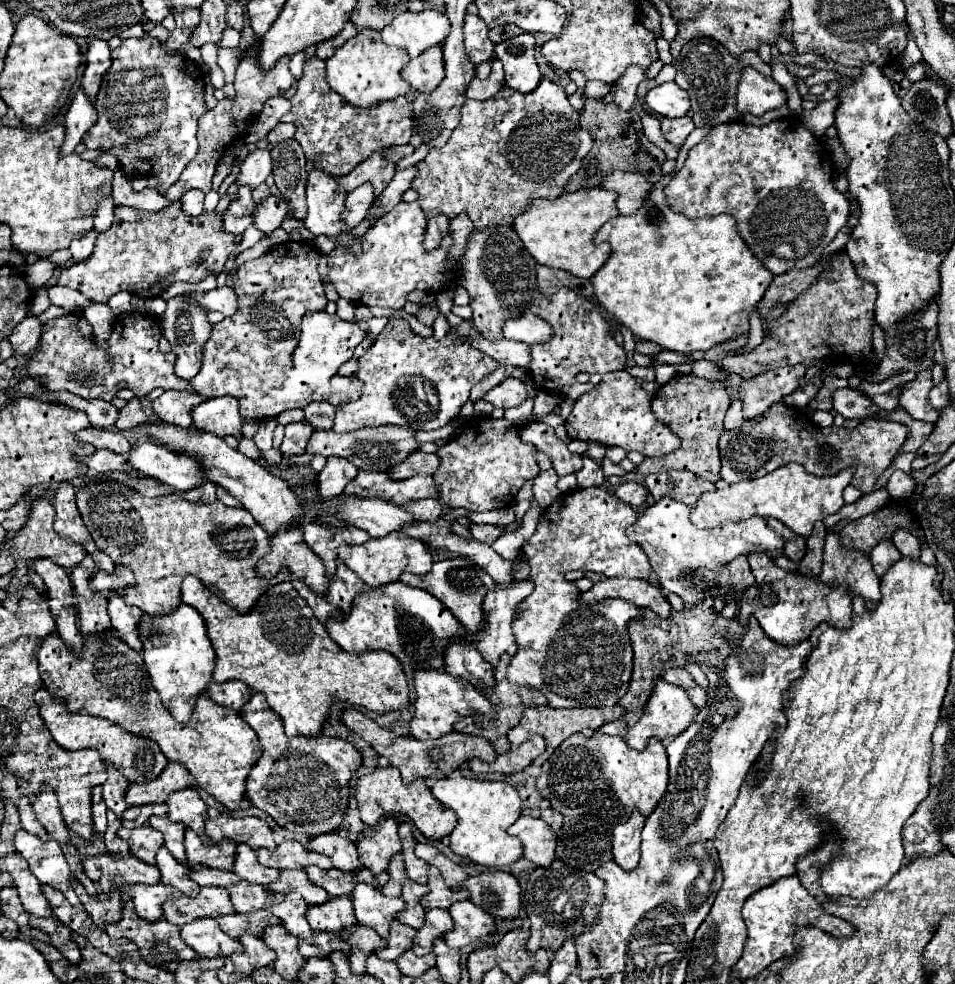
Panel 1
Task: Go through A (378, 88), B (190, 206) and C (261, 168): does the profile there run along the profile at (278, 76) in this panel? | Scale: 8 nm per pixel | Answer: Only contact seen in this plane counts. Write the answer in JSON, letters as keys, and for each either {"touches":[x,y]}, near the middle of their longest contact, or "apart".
{"A":"apart","B":{"touches":[193,189]},"C":"apart"}

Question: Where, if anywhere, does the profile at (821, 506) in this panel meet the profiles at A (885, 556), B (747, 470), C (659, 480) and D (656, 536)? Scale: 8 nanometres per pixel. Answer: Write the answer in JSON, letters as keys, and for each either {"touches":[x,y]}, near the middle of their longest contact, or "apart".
{"A":"apart","B":{"touches":[805,470]},"C":{"touches":[701,495]},"D":{"touches":[723,523]}}

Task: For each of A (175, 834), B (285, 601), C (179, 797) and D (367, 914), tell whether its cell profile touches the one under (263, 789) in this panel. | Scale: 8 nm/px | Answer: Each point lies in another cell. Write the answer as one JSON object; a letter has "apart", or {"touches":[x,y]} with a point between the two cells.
{"A":"apart","B":{"touches":[297,736]},"C":"apart","D":"apart"}

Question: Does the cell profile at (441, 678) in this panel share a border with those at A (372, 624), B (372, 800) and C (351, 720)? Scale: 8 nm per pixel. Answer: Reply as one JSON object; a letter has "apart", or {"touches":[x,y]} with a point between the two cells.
{"A":{"touches":[428,668]},"B":"apart","C":{"touches":[431,738]}}

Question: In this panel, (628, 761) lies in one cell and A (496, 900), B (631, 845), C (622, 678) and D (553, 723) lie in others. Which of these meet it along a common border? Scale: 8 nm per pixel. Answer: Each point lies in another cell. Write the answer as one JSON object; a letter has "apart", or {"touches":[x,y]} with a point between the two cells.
{"A":"apart","B":{"touches":[630,816]},"C":"apart","D":{"touches":[566,739]}}

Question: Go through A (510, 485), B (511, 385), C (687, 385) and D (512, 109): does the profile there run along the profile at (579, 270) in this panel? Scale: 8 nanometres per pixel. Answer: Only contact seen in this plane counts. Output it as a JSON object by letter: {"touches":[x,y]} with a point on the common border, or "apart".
{"A":"apart","B":"apart","C":"apart","D":{"touches":[531,203]}}

